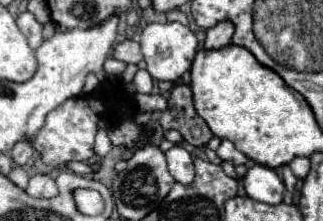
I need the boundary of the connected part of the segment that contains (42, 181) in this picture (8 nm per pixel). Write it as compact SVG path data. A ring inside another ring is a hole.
M33 175L29 179L29 187L25 189L31 197L55 197L57 195L57 185L49 175Z

